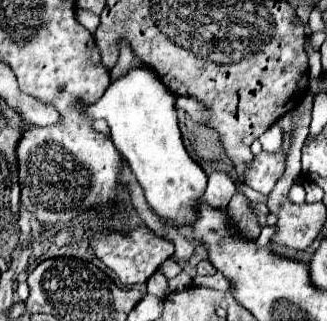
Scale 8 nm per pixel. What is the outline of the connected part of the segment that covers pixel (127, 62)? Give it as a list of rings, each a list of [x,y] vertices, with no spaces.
[[[120,42],[120,44],[122,44],[120,46],[120,62],[112,70],[112,78],[114,78],[114,74],[124,74],[126,70],[130,70],[134,66],[142,66],[142,62],[138,58],[134,58],[130,46],[126,46],[126,42]]]

